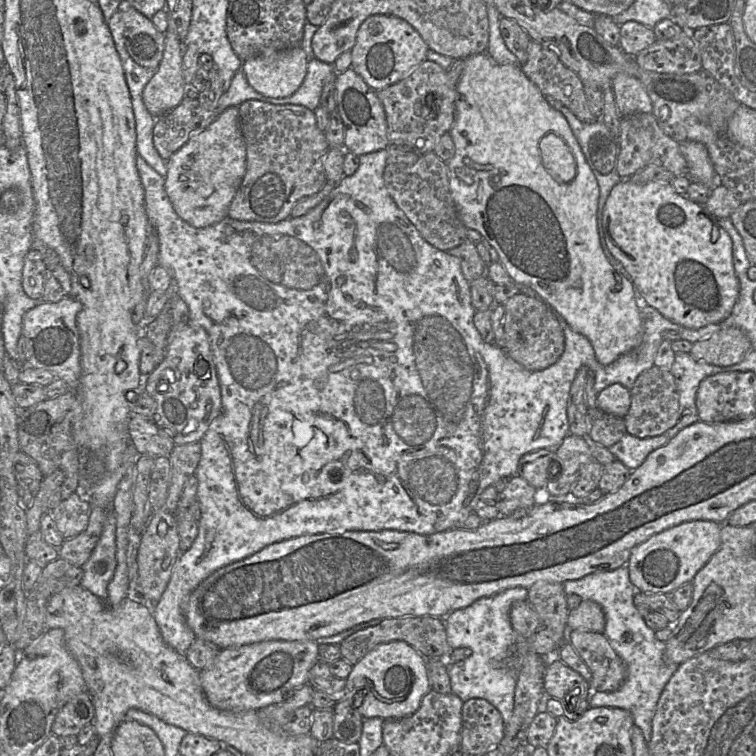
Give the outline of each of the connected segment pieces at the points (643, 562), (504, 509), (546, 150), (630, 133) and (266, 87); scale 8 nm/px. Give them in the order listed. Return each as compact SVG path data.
M693 520L683 522L653 535L633 548L627 567L636 591L669 593L692 582L697 572L710 560L721 545L722 524Z
M514 475L509 478L505 489L498 493L497 504L500 516L508 516L516 509L532 509L536 488L524 478Z
M546 134L539 142L539 152L544 167L555 180L568 183L575 178L575 157L563 138Z
M637 113L620 118L619 154L616 171L623 178L629 178L636 171L655 165L670 171L675 177L689 178L687 162L682 156L679 143L668 137L659 127L652 113Z
M301 47L257 55L243 61L242 72L258 93L271 98L294 94L307 74L308 58Z

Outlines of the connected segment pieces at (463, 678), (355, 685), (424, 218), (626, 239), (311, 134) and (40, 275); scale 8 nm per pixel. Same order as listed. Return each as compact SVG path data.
M515 587L507 589L496 595L476 600L472 605L451 612L445 619L445 629L448 644L453 648L469 648L472 653L469 657L457 663L450 664L447 673L450 677L451 692L466 702L472 698L483 698L496 707L503 717L506 725L513 713L514 694L517 682L517 667L519 659L512 657L515 653L516 634L512 628L509 612L516 601L528 599L528 589Z
M392 641L377 645L352 667L346 678L346 691L357 695L353 708L363 718L398 719L414 714L420 707L423 697L431 690L428 676L428 660L404 641Z
M434 152L421 155L413 165L387 165L384 171L384 182L397 206L429 244L439 250L449 251L467 239L467 228L458 217L450 193L447 164Z
M622 180L611 190L603 209L602 226L606 245L610 253L623 265L633 282L636 291L640 293L647 305L655 308L668 320L689 329L699 329L709 324L720 323L732 312L738 300L740 286L733 266L732 240L728 233L719 225L718 219L688 198L678 195L670 184L655 182L636 185L629 180Z
M247 100L238 106L238 111L247 165L245 176L230 204L228 217L246 222L279 223L291 217L293 207L301 199L318 193L326 184L325 158L330 150L326 134L318 128L314 111L301 105L274 105Z
M30 249L24 258L22 269L22 287L29 298L42 299L46 269L43 249Z

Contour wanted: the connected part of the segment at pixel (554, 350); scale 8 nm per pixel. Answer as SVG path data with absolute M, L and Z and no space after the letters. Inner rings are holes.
M516 293L504 304L505 347L503 350L518 364L530 371L539 371L553 365L565 347L565 336L558 316L541 299Z

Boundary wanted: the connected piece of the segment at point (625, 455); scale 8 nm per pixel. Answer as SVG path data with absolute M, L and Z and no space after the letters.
M626 433L609 451L631 471L638 468L654 450L669 442L665 435L638 438Z

